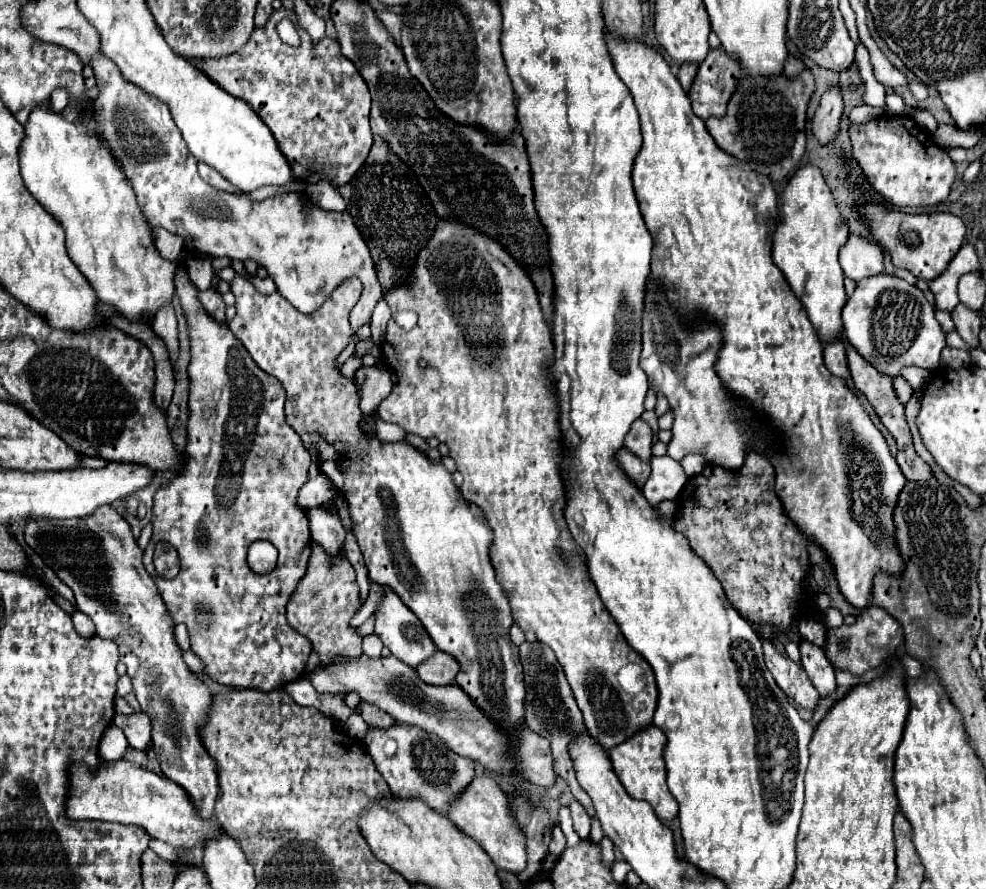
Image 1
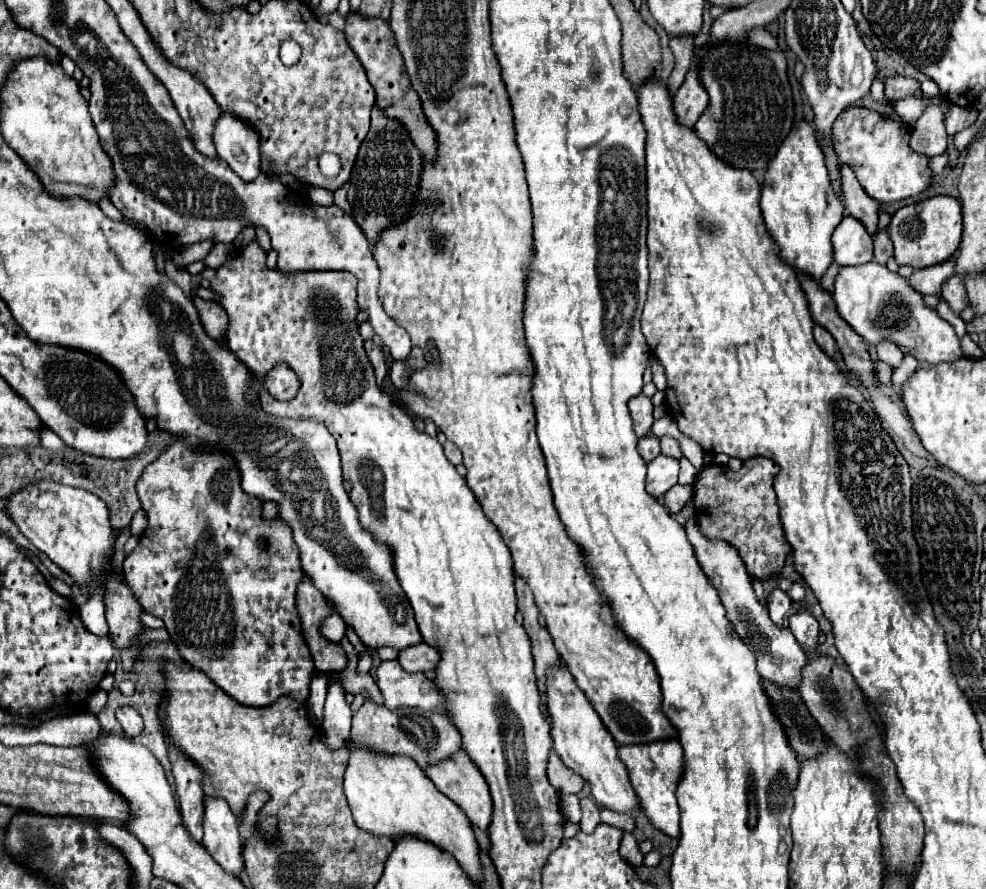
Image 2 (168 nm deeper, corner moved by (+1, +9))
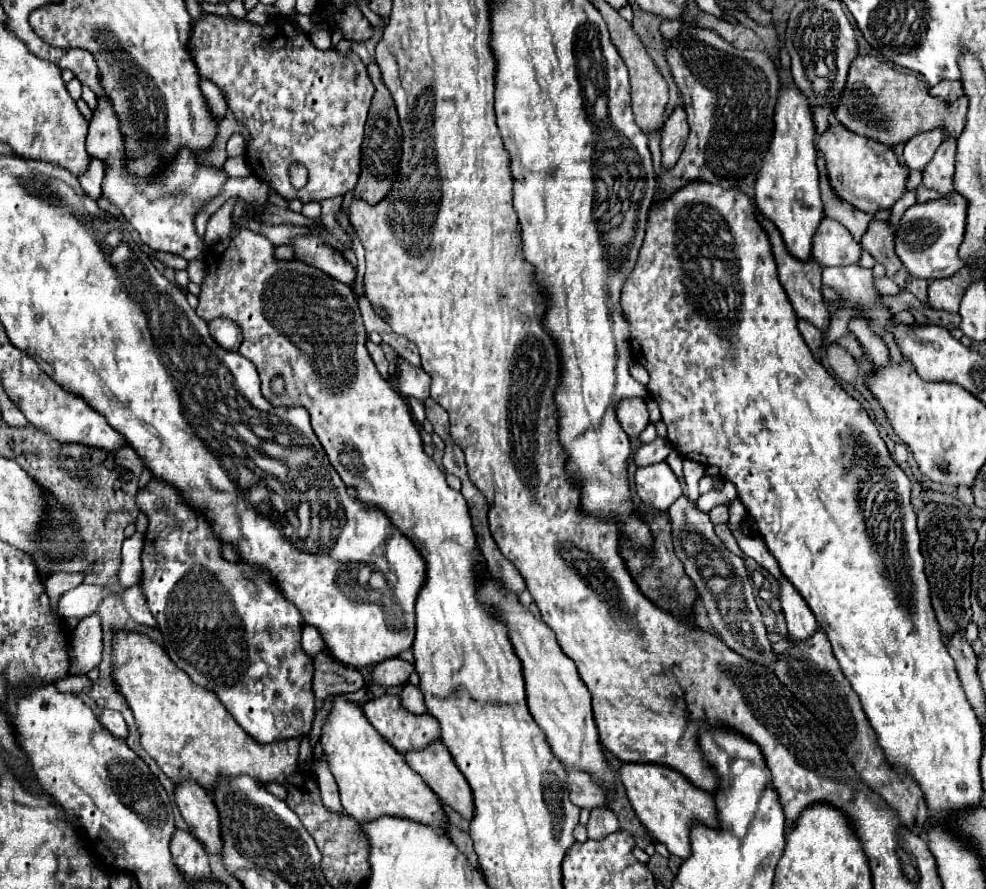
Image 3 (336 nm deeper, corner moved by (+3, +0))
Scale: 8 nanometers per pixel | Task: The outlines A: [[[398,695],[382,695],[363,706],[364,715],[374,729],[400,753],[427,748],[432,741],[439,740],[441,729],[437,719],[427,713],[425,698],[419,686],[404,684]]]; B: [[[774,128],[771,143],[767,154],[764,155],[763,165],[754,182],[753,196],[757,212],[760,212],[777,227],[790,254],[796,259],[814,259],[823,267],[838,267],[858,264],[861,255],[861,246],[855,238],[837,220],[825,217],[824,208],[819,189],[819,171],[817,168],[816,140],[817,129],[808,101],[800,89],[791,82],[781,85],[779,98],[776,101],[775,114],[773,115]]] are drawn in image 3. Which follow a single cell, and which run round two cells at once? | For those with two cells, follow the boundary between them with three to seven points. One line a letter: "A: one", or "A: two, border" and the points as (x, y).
A: two, border (399, 694), (401, 706), (406, 711), (413, 714), (422, 714), (425, 710)
B: two, border (825, 217), (819, 223), (811, 238), (811, 258)

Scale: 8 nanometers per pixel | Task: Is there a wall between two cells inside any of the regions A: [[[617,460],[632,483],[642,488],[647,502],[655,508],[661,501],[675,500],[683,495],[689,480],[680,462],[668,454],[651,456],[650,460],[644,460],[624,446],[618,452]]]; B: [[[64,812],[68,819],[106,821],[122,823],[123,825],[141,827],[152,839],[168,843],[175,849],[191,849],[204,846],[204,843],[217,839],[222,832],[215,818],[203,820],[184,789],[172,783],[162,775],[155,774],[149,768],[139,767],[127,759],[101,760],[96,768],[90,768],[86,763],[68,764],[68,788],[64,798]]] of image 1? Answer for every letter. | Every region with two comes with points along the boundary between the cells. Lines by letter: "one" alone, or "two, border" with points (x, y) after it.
A: two, border (650, 460), (650, 471), (642, 488)
B: one

